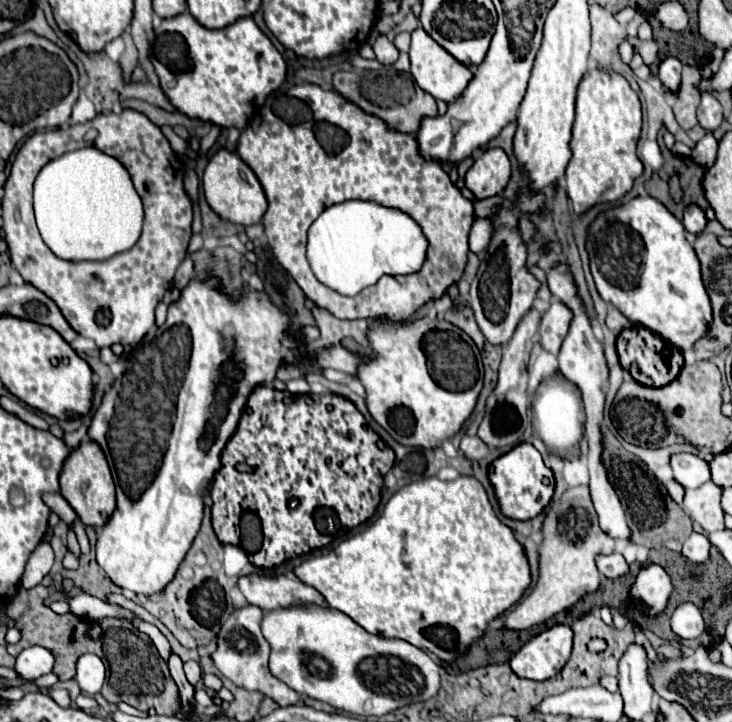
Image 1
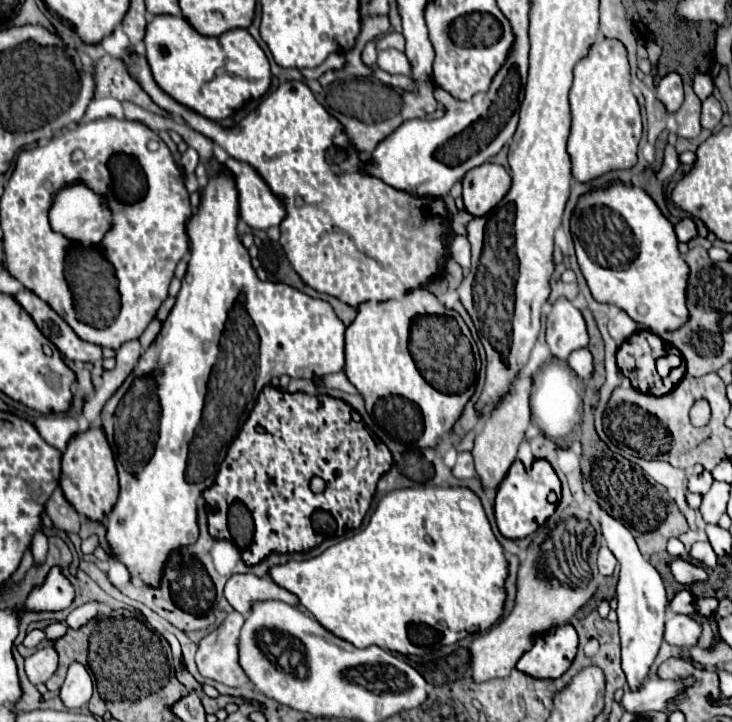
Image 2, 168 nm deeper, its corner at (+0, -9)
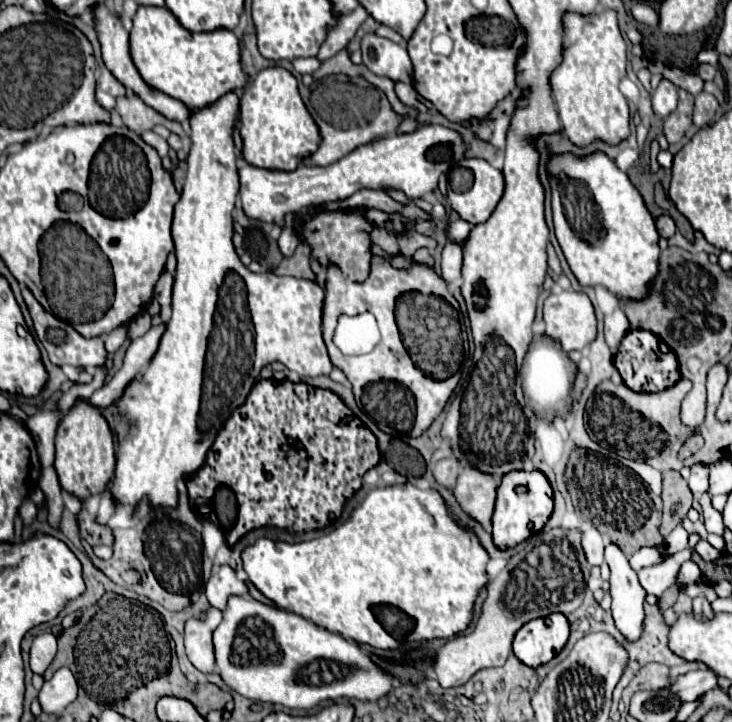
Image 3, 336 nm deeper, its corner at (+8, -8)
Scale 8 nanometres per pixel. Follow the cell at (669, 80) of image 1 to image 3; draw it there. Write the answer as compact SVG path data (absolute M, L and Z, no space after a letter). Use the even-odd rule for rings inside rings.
M664 80L658 84L658 88L652 92L652 108L658 116L666 118L674 108L676 108L676 102L678 102L678 92L676 92L676 86L670 82L670 80Z

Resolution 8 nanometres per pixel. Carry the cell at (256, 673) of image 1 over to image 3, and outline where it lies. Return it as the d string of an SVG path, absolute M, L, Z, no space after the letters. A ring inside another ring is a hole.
M210 608L206 612L206 620L194 620L190 618L186 622L184 642L186 642L186 654L190 662L206 674L216 672L216 656L212 648L212 632L218 628L222 620L222 612L216 608Z

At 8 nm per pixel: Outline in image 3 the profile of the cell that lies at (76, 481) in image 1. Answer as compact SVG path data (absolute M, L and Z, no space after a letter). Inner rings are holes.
M76 402L60 420L56 432L54 468L62 490L76 496L80 502L108 490L114 478L114 438L98 408L88 402Z

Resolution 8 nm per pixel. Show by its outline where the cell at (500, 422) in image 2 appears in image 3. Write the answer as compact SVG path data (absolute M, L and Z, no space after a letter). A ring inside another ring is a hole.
M468 464L462 470L462 474L458 476L458 484L454 488L454 496L460 502L460 506L474 520L478 520L488 532L490 532L490 518L494 512L496 488L498 488L498 478L488 476L478 468L472 468L472 464Z

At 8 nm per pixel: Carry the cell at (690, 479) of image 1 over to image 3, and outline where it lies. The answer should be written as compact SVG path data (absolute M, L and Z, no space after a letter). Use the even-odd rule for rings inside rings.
M698 464L698 466L692 466L690 470L692 470L692 474L688 478L688 486L690 486L692 494L698 496L708 490L708 466Z

